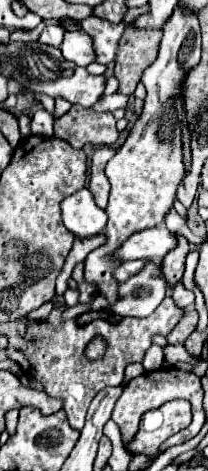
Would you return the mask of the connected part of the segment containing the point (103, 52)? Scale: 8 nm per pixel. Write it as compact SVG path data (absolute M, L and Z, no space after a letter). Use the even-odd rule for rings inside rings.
M93 16L84 20L77 20L79 30L93 38L93 50L95 50L95 62L109 64L115 60L115 50L121 38L121 32L125 30L125 24L109 24L107 20L97 20Z

